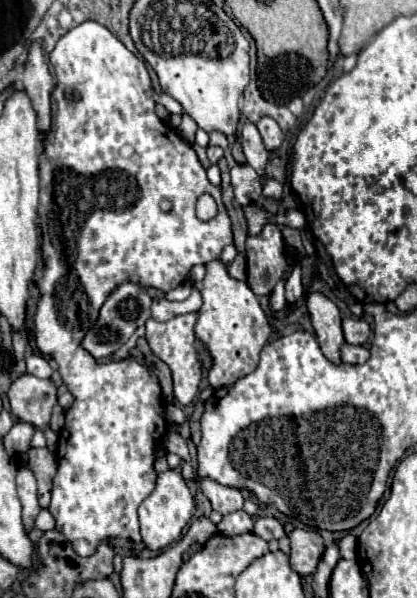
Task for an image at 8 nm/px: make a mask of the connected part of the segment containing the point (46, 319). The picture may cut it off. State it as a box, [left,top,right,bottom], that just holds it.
[34,22,232,556]

